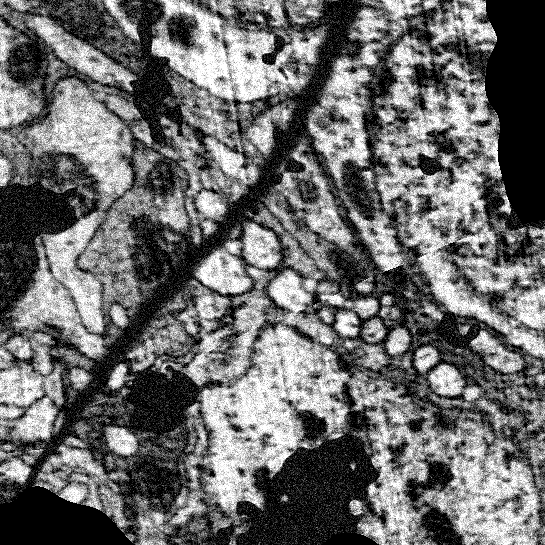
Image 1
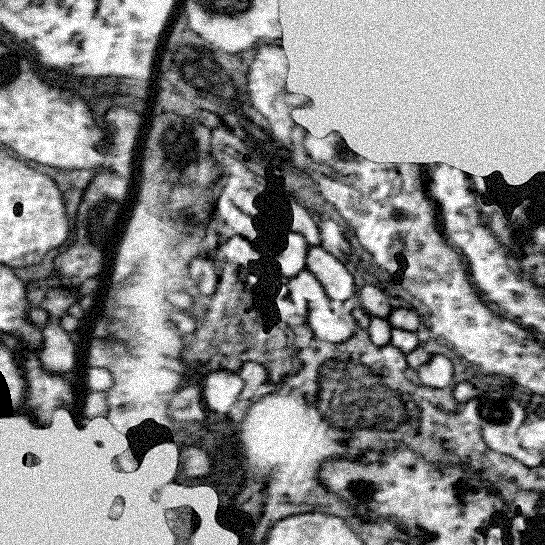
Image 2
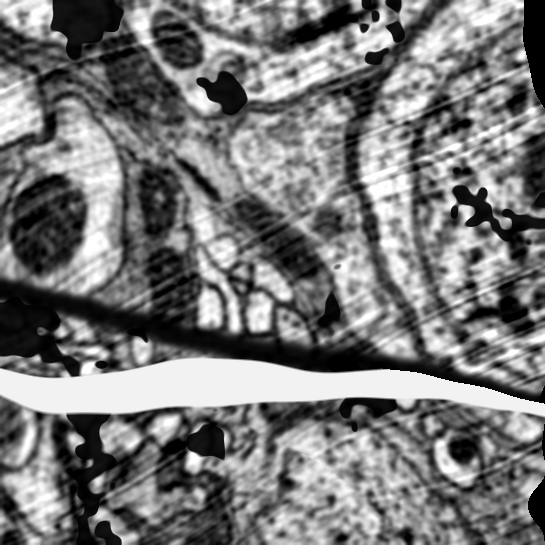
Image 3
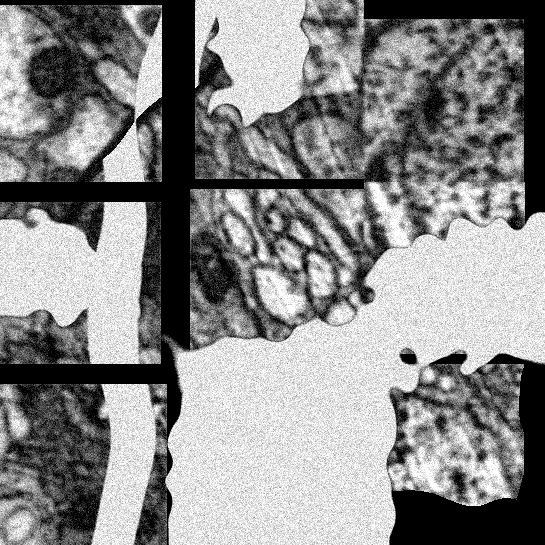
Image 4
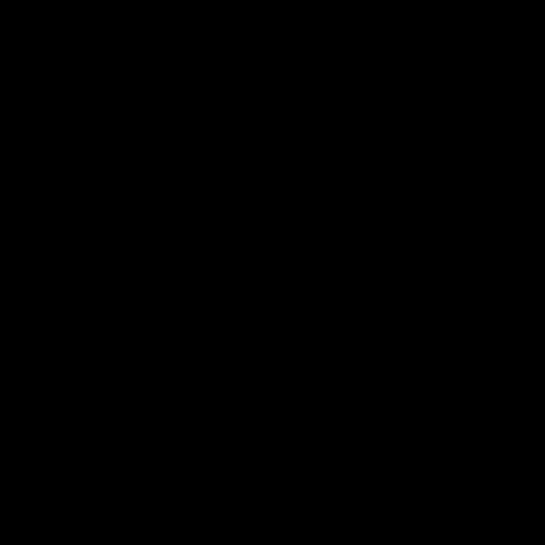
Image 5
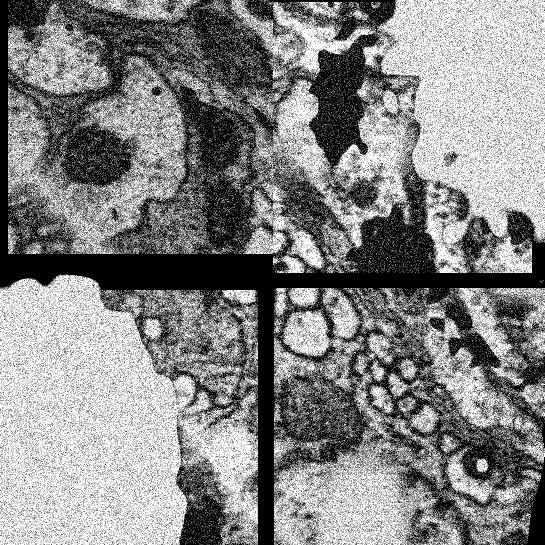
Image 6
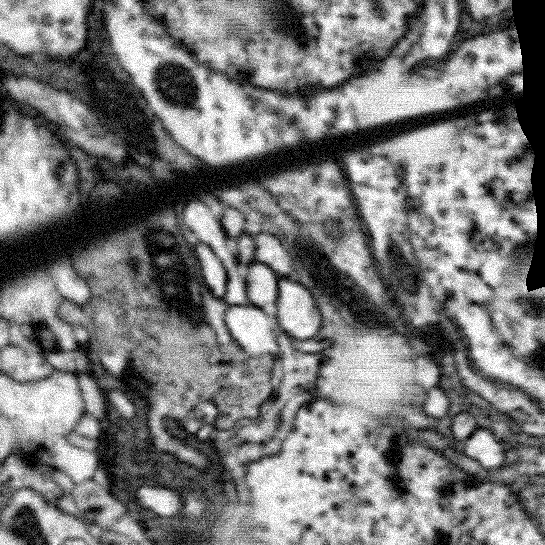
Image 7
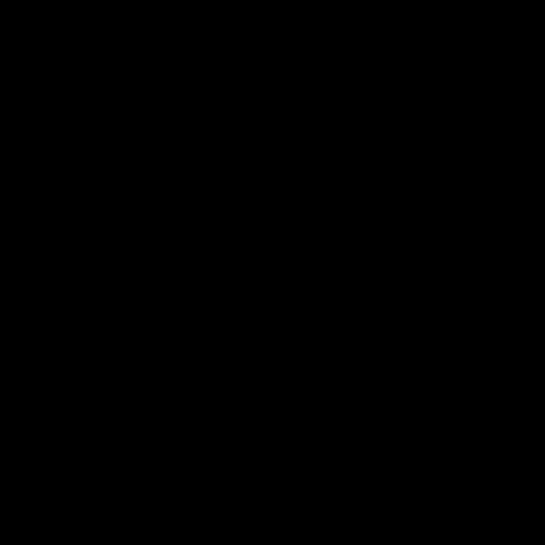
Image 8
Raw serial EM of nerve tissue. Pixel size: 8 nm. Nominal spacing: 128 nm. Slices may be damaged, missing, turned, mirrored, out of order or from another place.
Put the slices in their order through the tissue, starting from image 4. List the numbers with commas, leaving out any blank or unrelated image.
4, 1, 7, 3, 6, 2

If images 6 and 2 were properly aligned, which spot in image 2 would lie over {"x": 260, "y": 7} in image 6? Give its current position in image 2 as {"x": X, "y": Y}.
{"x": 204, "y": 13}

